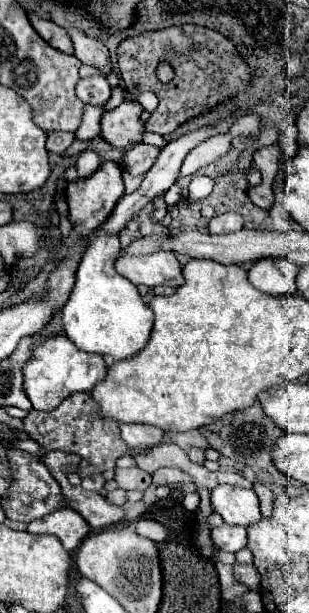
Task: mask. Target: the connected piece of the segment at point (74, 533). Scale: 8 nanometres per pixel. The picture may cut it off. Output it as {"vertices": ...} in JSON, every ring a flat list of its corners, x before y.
{"vertices":[[59,508,51,514,29,522,27,532,31,534,53,534,61,540,65,550,75,550,81,540,89,534,89,524,71,508]]}

